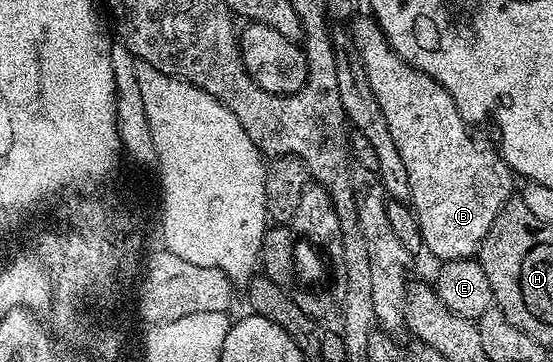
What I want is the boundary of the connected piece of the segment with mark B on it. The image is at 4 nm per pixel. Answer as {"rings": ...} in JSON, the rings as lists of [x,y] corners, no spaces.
{"rings":[[[366,16],[360,17],[350,30],[348,29],[348,36],[362,61],[372,94],[375,95],[376,102],[387,119],[388,130],[395,139],[400,158],[407,167],[410,183],[408,200],[410,204],[414,203],[412,212],[416,217],[416,228],[421,235],[421,243],[425,251],[434,255],[439,262],[471,259],[511,195],[509,192],[512,173],[497,151],[485,152],[474,145],[474,140],[470,137],[471,129],[462,119],[460,110],[456,110],[456,102],[452,102],[452,98],[427,72],[414,68],[398,57],[390,49],[390,43],[378,27],[377,20]]]}

